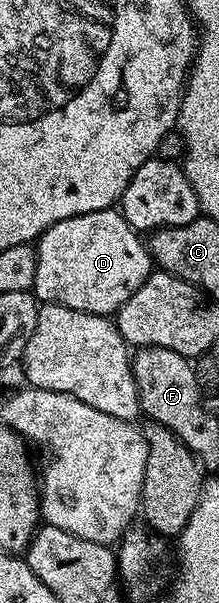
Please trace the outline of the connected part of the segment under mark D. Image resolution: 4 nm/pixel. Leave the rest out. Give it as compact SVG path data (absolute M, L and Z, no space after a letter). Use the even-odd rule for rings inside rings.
M116 208L91 211L55 223L35 242L37 262L31 290L33 296L38 302L47 305L66 305L84 313L116 314L121 305L127 303L127 299L131 299L135 291L139 291L139 287L149 278L154 268L146 242L137 237L140 237L138 230L130 227Z

